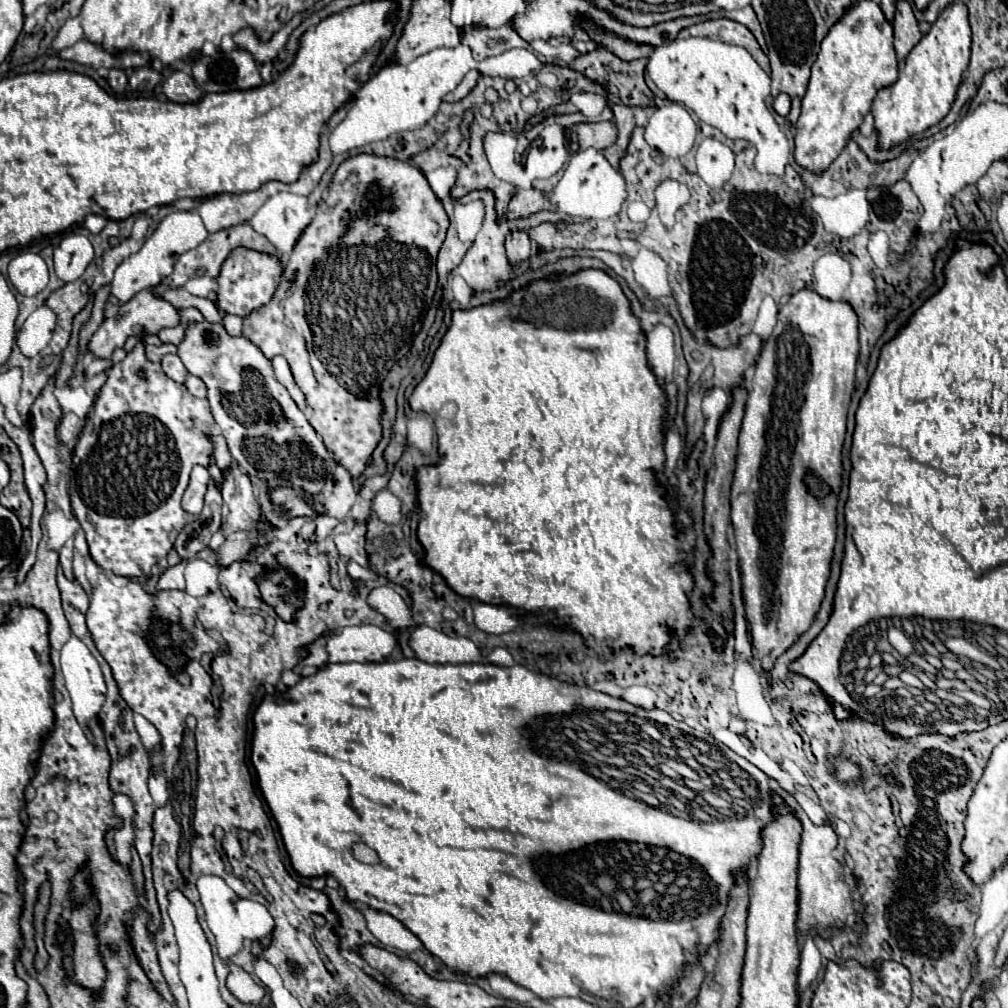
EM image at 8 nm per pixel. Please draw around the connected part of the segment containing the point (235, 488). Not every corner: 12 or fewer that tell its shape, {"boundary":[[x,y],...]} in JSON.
{"boundary":[[223,471],[227,507],[219,565],[243,559],[263,523],[249,477]]}

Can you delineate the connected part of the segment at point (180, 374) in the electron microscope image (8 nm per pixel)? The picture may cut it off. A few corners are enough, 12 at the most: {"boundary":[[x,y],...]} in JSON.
{"boundary":[[165,355],[161,367],[169,379],[183,383],[187,369],[177,355]]}

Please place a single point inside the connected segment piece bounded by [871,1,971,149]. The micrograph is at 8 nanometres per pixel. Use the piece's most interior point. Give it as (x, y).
(921, 97)

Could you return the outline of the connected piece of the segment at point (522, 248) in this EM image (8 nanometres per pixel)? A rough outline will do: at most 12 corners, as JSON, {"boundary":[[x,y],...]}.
{"boundary":[[513,231],[505,243],[511,263],[521,263],[531,253],[527,231]]}

